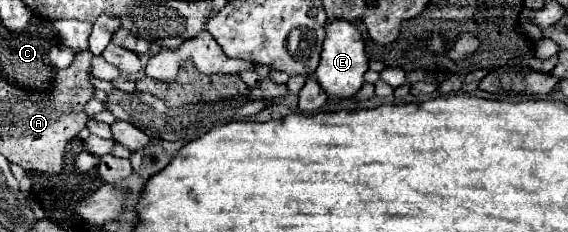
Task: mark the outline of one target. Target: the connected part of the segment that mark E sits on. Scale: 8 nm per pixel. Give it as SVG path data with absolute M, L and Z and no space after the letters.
M342 19L328 21L320 65L314 71L314 77L320 83L320 87L324 89L324 93L328 97L338 97L338 99L354 97L360 91L360 87L364 85L366 71L368 71L368 59L364 53L364 41L362 41L360 31L352 23L342 21Z

